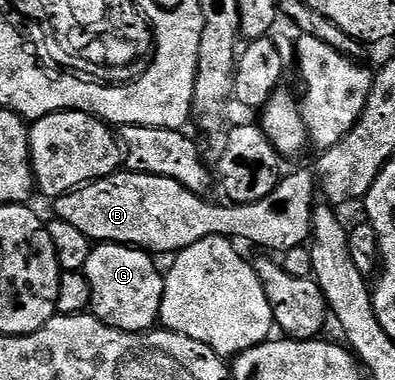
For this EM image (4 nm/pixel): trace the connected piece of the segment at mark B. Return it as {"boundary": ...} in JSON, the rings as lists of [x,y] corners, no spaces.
{"boundary":[[[119,172],[95,182],[89,182],[79,190],[73,190],[53,199],[52,206],[54,206],[53,213],[56,217],[65,220],[67,224],[72,224],[72,228],[77,228],[79,232],[84,232],[84,236],[88,236],[91,243],[119,242],[122,246],[136,246],[140,250],[153,252],[155,255],[177,255],[178,251],[205,238],[231,240],[243,238],[244,241],[259,246],[262,249],[259,251],[273,252],[278,255],[286,254],[297,246],[305,247],[312,237],[316,199],[314,199],[314,178],[310,174],[287,173],[278,183],[278,187],[268,196],[264,196],[264,200],[256,200],[248,204],[225,204],[226,206],[213,206],[212,203],[206,201],[210,200],[203,195],[188,192],[188,188],[184,188],[171,178],[155,174]]]}

